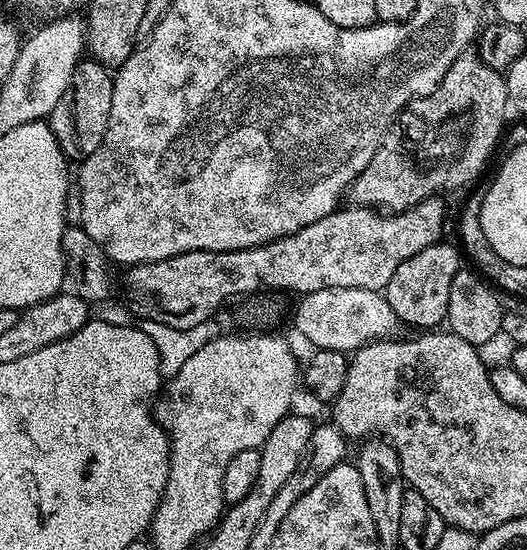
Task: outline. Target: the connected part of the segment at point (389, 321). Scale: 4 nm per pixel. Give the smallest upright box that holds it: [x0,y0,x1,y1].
[292,287,399,355]

